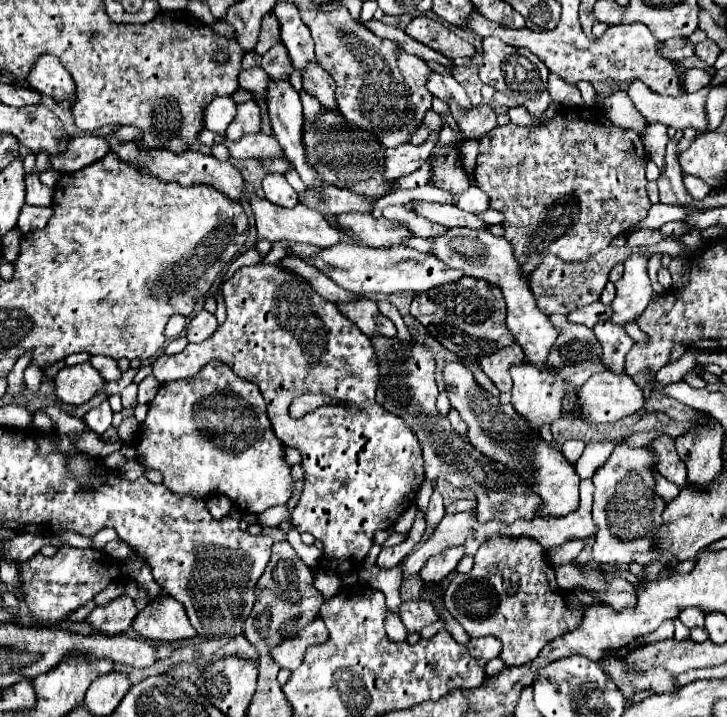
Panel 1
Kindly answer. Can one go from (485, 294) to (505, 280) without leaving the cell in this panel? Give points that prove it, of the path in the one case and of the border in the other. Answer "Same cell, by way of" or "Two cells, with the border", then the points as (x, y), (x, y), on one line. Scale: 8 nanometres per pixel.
Two cells, with the border (464, 276), (473, 277), (474, 280), (486, 281), (486, 284), (501, 290), (506, 305), (506, 324), (509, 331), (515, 336), (516, 342)

